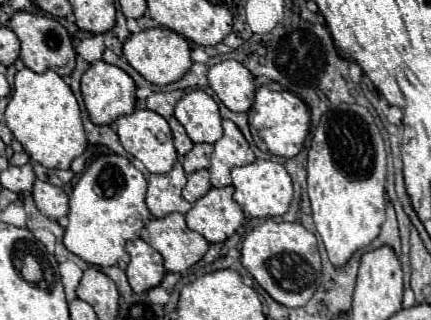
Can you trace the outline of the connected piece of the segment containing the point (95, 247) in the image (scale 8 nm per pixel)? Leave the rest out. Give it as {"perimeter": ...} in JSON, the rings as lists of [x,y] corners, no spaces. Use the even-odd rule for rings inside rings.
{"perimeter":[[[100,155],[78,177],[70,195],[68,227],[64,231],[64,245],[70,253],[84,259],[88,265],[112,267],[128,263],[130,257],[124,249],[128,239],[140,237],[150,211],[144,203],[146,177],[132,161],[120,155]]]}

